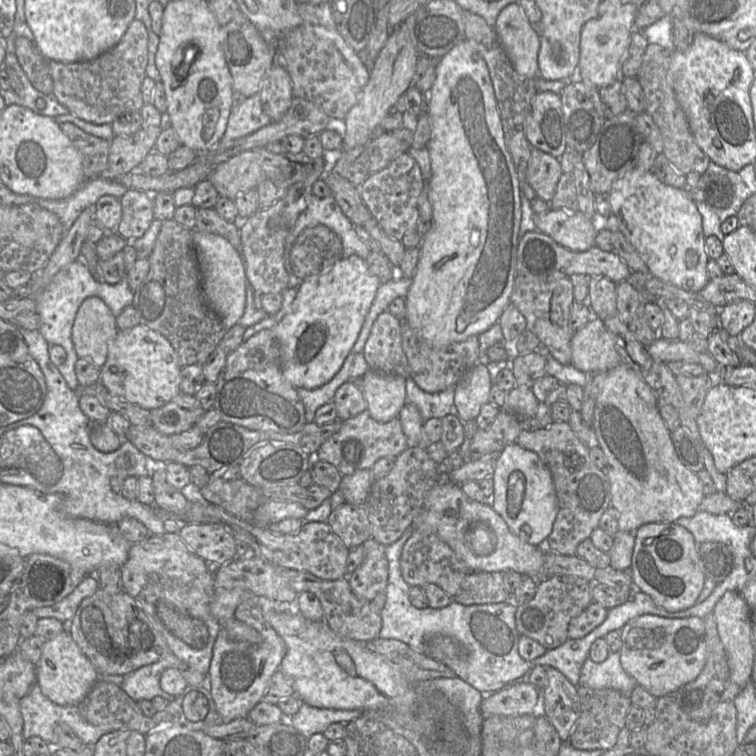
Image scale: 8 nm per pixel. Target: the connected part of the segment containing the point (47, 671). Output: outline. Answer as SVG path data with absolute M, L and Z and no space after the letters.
M65 631L46 642L41 659L35 666L36 681L42 693L61 706L80 705L99 680L100 675L70 634Z

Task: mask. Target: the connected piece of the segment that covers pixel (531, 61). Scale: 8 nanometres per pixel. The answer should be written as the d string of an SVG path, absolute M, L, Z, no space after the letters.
M514 2L504 7L493 28L515 72L538 79L539 36L519 4Z

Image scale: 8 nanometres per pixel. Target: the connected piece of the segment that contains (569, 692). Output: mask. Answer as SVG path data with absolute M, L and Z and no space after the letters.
M545 667L547 684L543 690L544 716L555 727L562 741L567 741L579 717L577 688L557 669Z

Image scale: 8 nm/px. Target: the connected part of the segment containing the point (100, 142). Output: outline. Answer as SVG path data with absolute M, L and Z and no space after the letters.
M70 122L58 124L81 153L86 178L97 178L104 173L108 168L110 141L88 134Z

